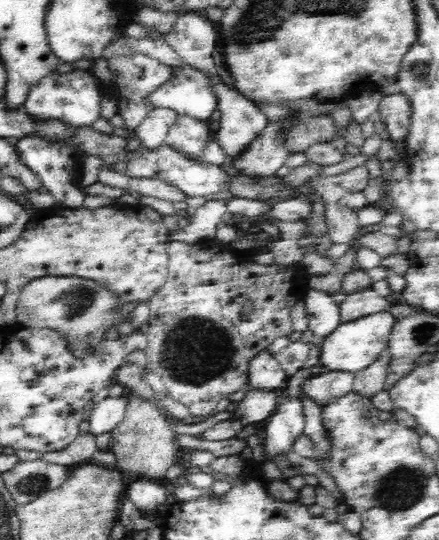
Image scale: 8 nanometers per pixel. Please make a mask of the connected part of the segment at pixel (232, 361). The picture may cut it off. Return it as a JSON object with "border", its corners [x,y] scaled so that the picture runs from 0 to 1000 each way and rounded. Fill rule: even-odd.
{"border":[[[383,448],[383,513],[339,556],[344,585],[314,611],[335,624],[328,643],[339,681],[364,696],[383,731],[421,750],[444,772],[478,772],[503,737],[540,726],[565,711],[565,672],[585,650],[599,648],[640,622],[667,615],[658,581],[663,570],[692,556],[702,539],[695,493],[667,487],[645,493],[626,483],[615,491],[565,480],[540,485],[526,467],[485,470],[476,456],[456,450]]]}

